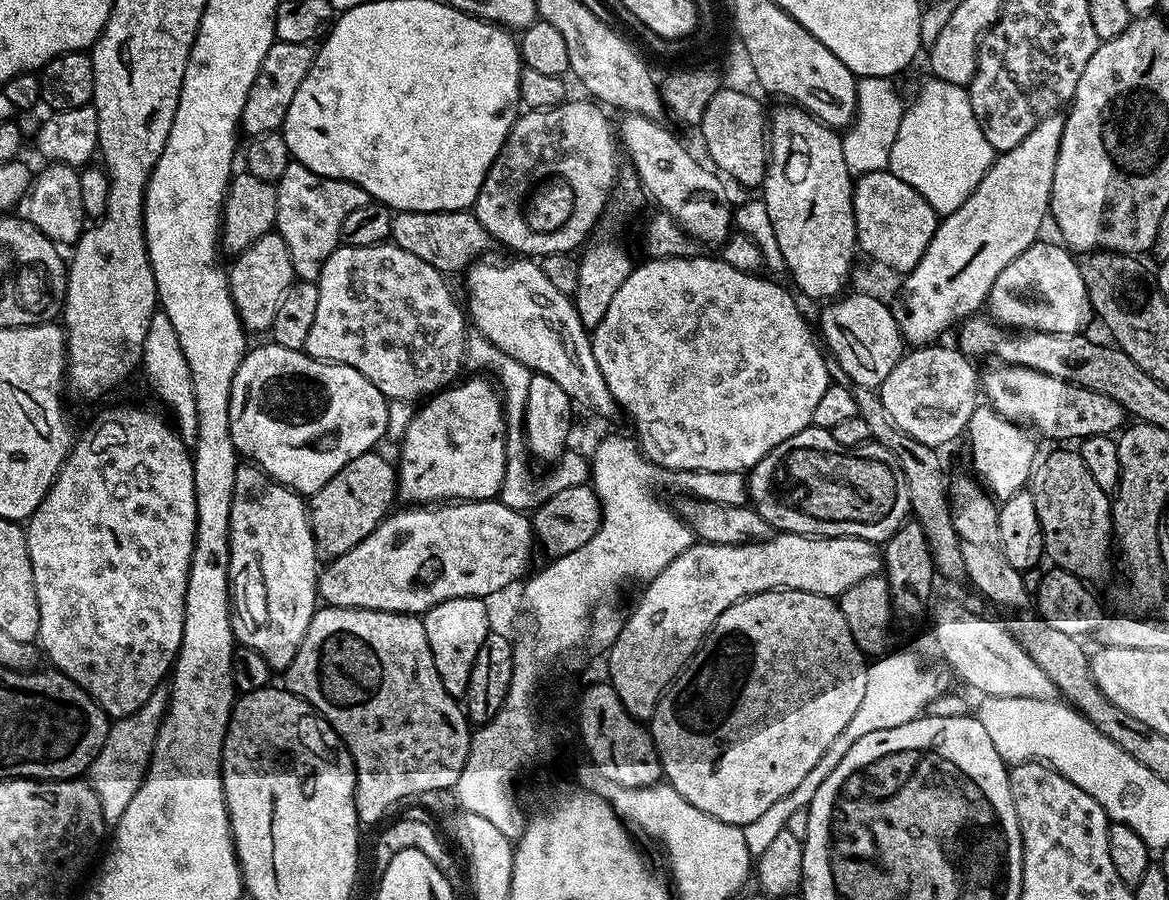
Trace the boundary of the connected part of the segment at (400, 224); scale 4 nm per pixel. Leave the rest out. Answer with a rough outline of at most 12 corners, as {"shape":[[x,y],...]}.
{"shape":[[475,211],[392,217],[391,243],[445,274],[494,248]]}

